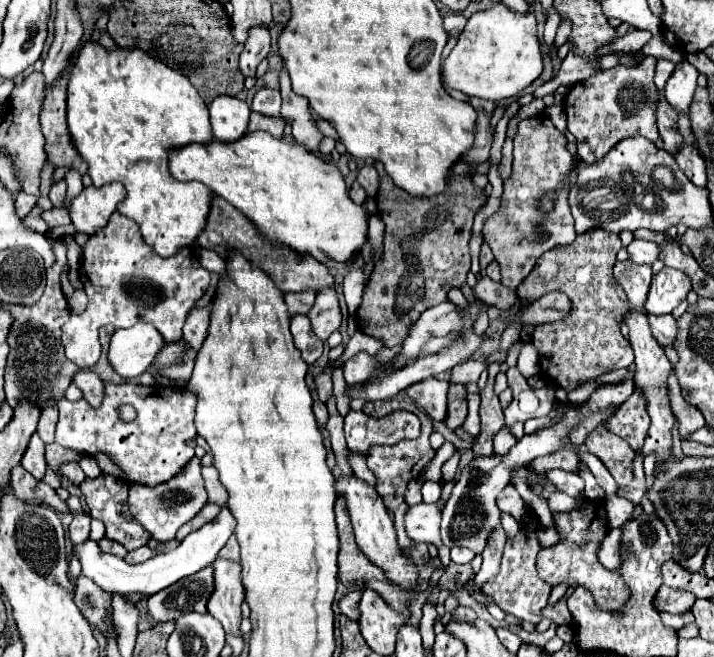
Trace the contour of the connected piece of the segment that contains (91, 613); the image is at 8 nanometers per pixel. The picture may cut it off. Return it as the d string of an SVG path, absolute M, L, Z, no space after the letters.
M83 575L77 577L75 581L75 603L81 609L83 617L93 623L105 637L113 637L115 635L115 627L105 627L103 619L105 615L111 611L111 593L101 591L101 587L97 587L91 579L85 579Z

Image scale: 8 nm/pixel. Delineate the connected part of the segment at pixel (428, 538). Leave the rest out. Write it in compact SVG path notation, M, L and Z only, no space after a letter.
M445 483L441 491L441 499L437 503L419 503L409 507L405 515L405 529L407 535L417 541L417 543L433 543L439 551L439 559L446 566L450 561L450 549L443 545L441 535L439 535L439 525L441 525L441 511L443 505L447 503L451 495L453 483Z

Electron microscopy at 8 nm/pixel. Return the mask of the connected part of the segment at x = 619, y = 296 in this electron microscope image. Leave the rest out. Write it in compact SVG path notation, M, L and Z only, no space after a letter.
M591 229L569 245L549 249L537 259L533 271L517 287L517 297L525 301L537 301L545 293L561 291L571 301L571 311L565 319L535 327L531 343L537 349L541 375L555 387L575 391L587 381L601 377L603 373L621 369L633 363L633 349L621 335L621 321L629 311L625 291L613 279L615 255L621 249L619 235L605 229Z

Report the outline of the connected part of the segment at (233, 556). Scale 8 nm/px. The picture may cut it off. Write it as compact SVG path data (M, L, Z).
M233 535L227 545L221 549L219 553L221 559L229 559L229 561L235 561L235 563L241 563L241 555L239 555L239 543L237 543L237 537Z

